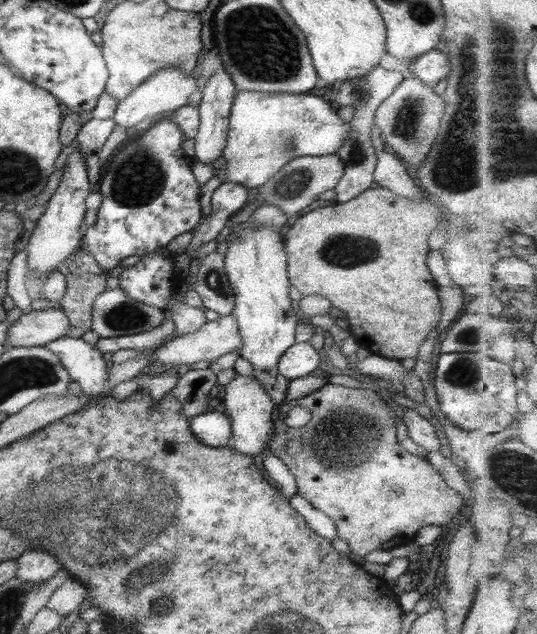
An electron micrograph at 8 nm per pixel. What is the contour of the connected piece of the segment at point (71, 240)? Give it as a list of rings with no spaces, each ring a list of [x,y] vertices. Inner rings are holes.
[[[76,148],[66,162],[59,184],[47,201],[43,214],[36,220],[36,227],[32,228],[24,247],[27,270],[31,270],[32,275],[41,280],[45,280],[50,272],[57,271],[57,267],[80,246],[82,239],[82,220],[86,209],[84,200],[91,192],[83,153]]]

